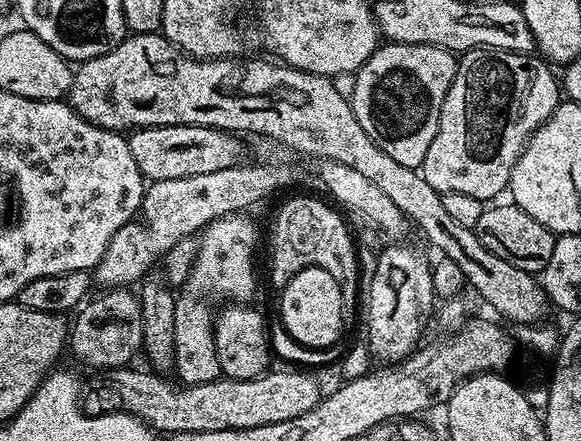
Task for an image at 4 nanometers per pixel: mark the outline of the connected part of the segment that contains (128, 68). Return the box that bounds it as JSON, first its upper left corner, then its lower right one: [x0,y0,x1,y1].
[68,32,548,323]

